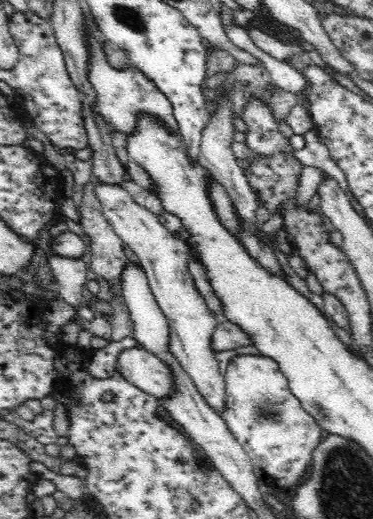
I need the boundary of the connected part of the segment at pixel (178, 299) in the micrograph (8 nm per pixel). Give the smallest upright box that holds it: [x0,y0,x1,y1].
[90,177,227,414]

